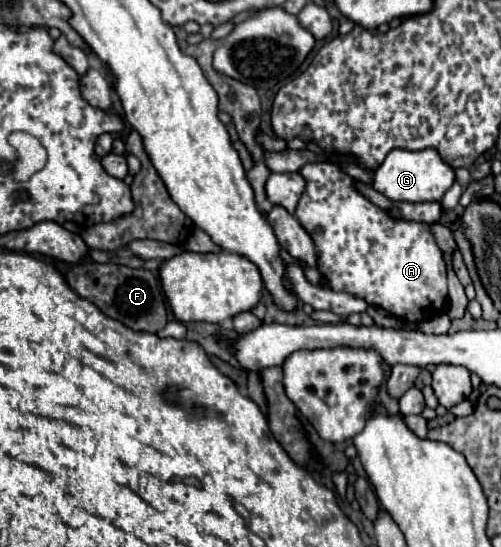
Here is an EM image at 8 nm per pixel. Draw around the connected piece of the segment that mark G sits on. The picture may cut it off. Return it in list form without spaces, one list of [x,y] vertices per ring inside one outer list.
[[[393,149],[387,159],[375,169],[373,187],[389,197],[395,203],[401,201],[439,201],[443,193],[453,185],[455,171],[443,157],[439,157],[437,149],[421,149],[421,151],[407,151],[407,149]]]

